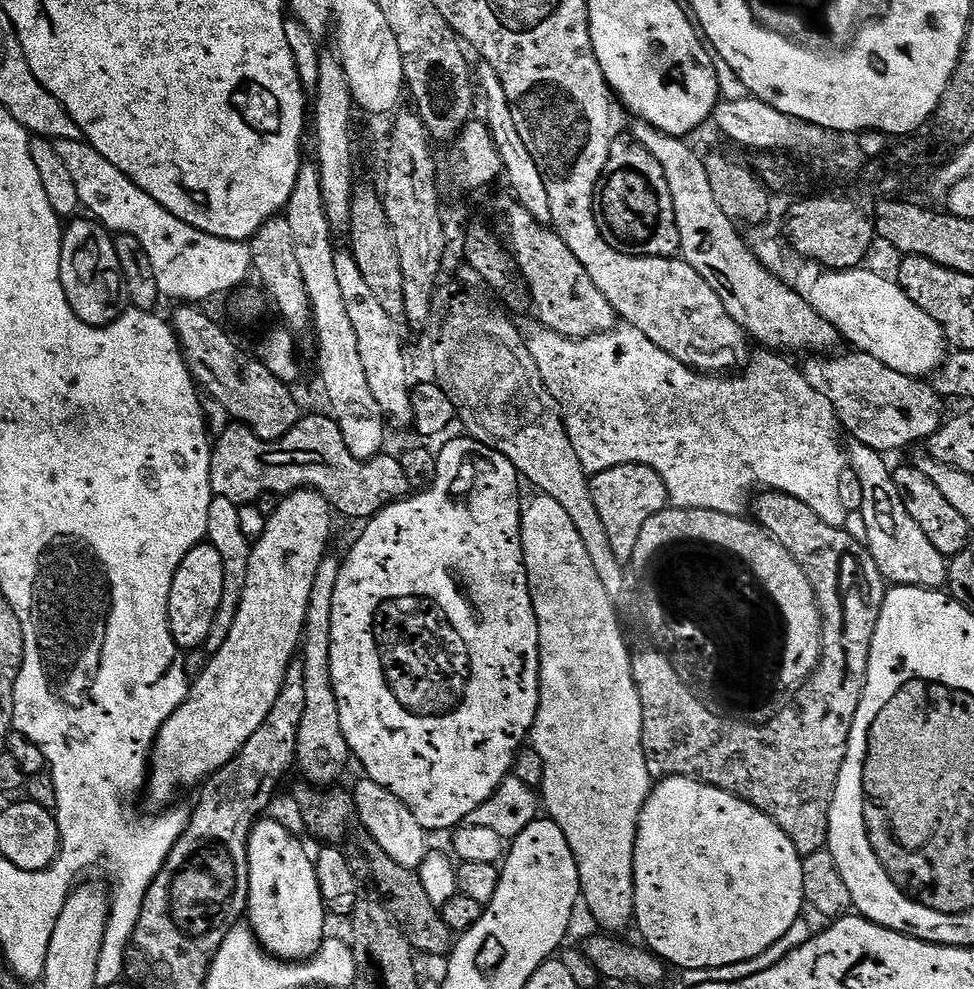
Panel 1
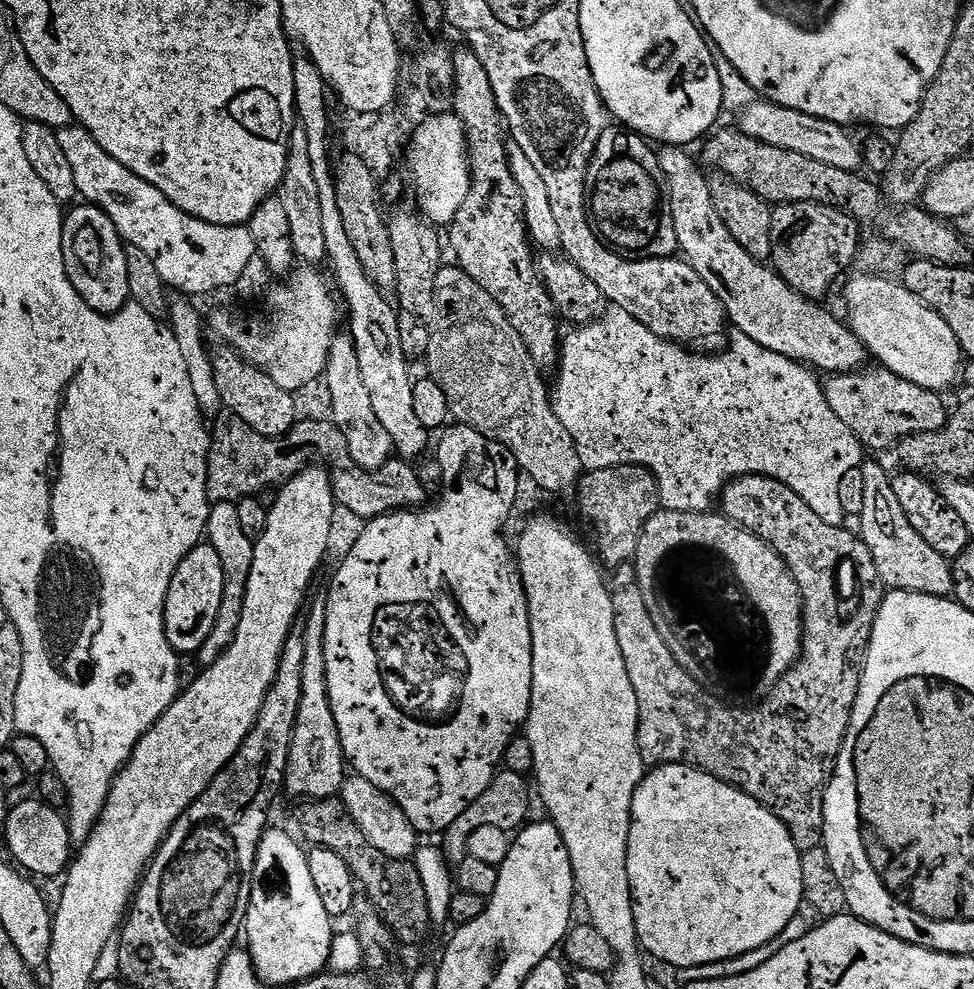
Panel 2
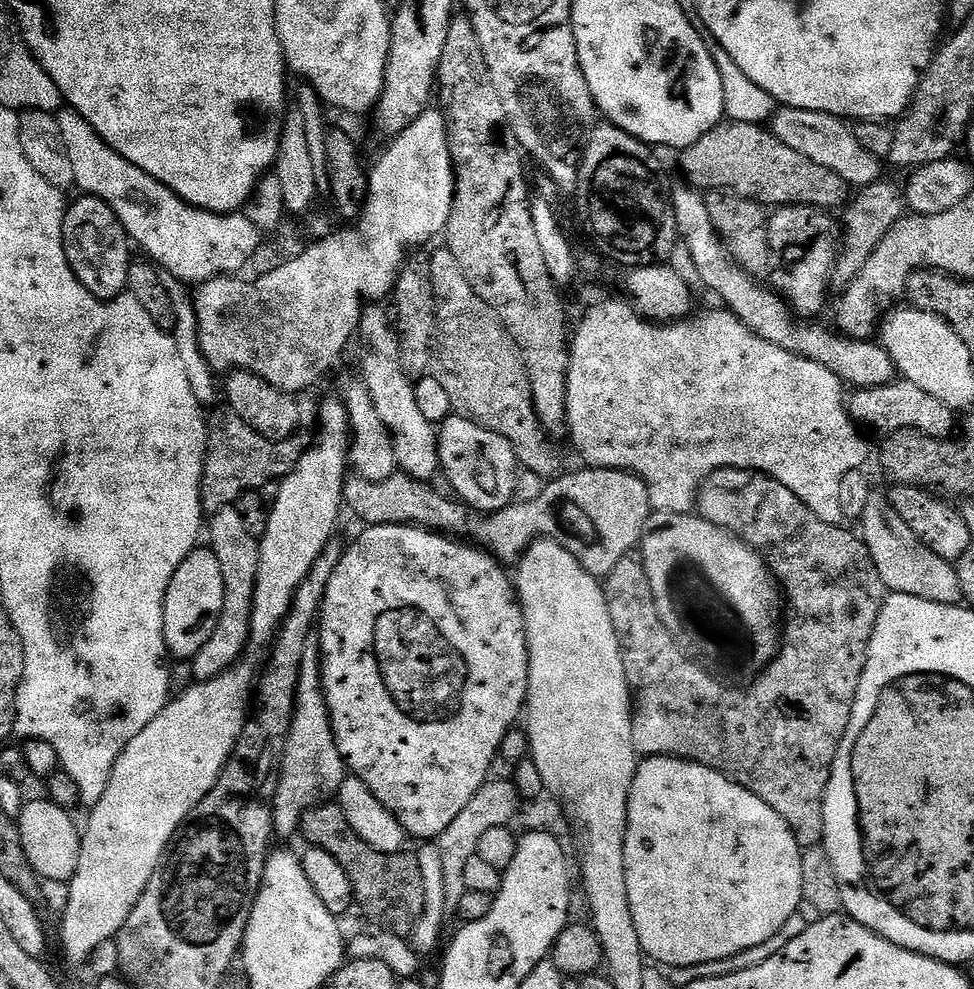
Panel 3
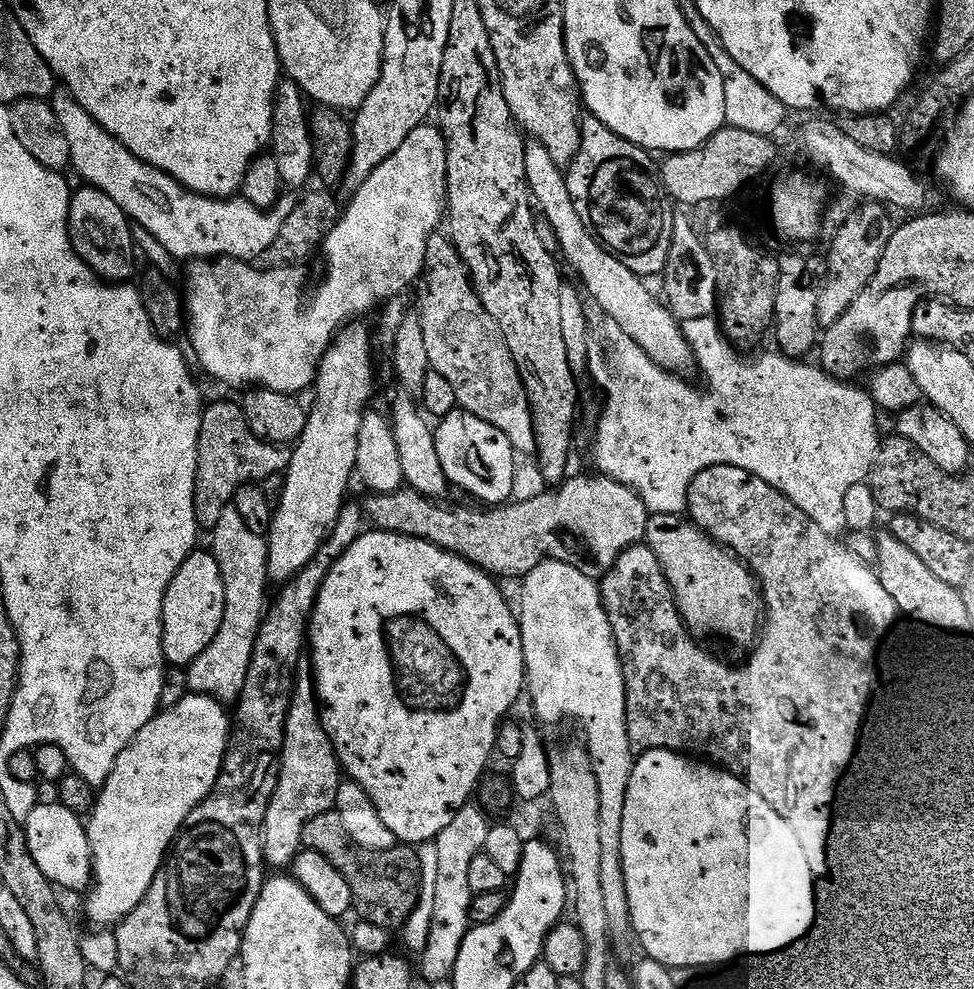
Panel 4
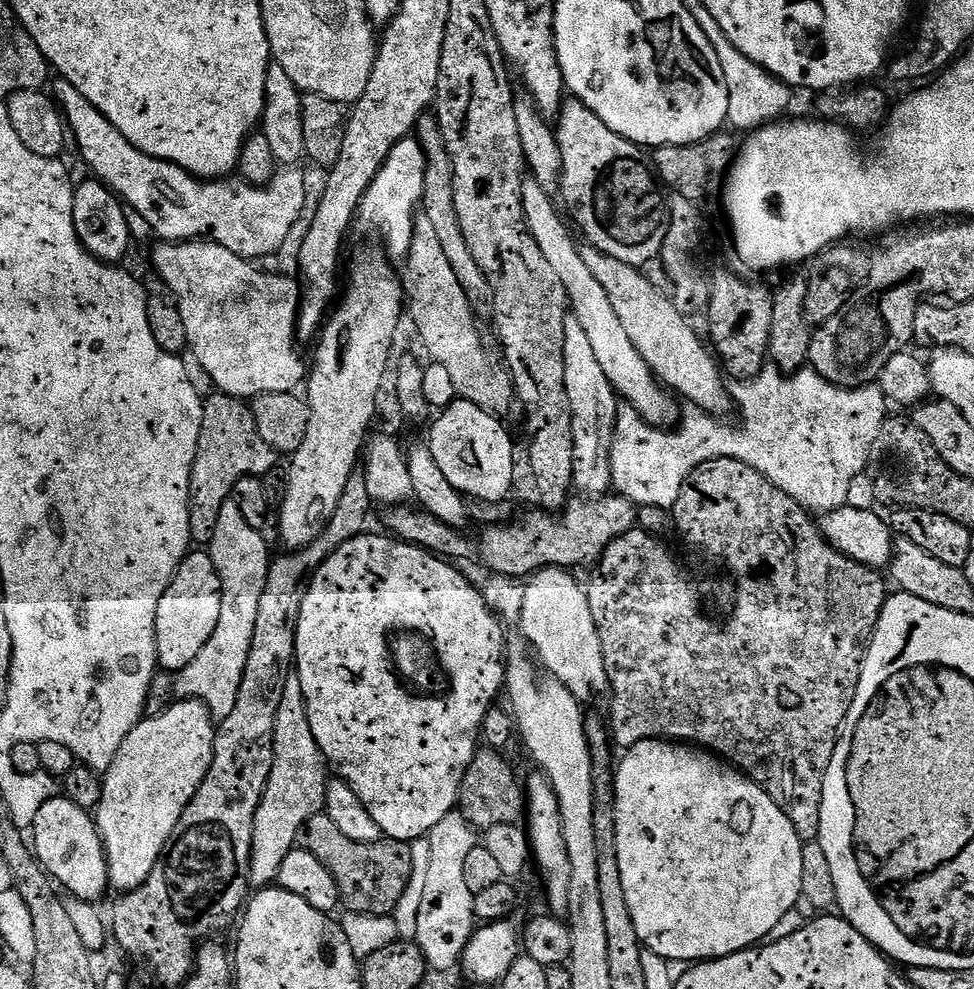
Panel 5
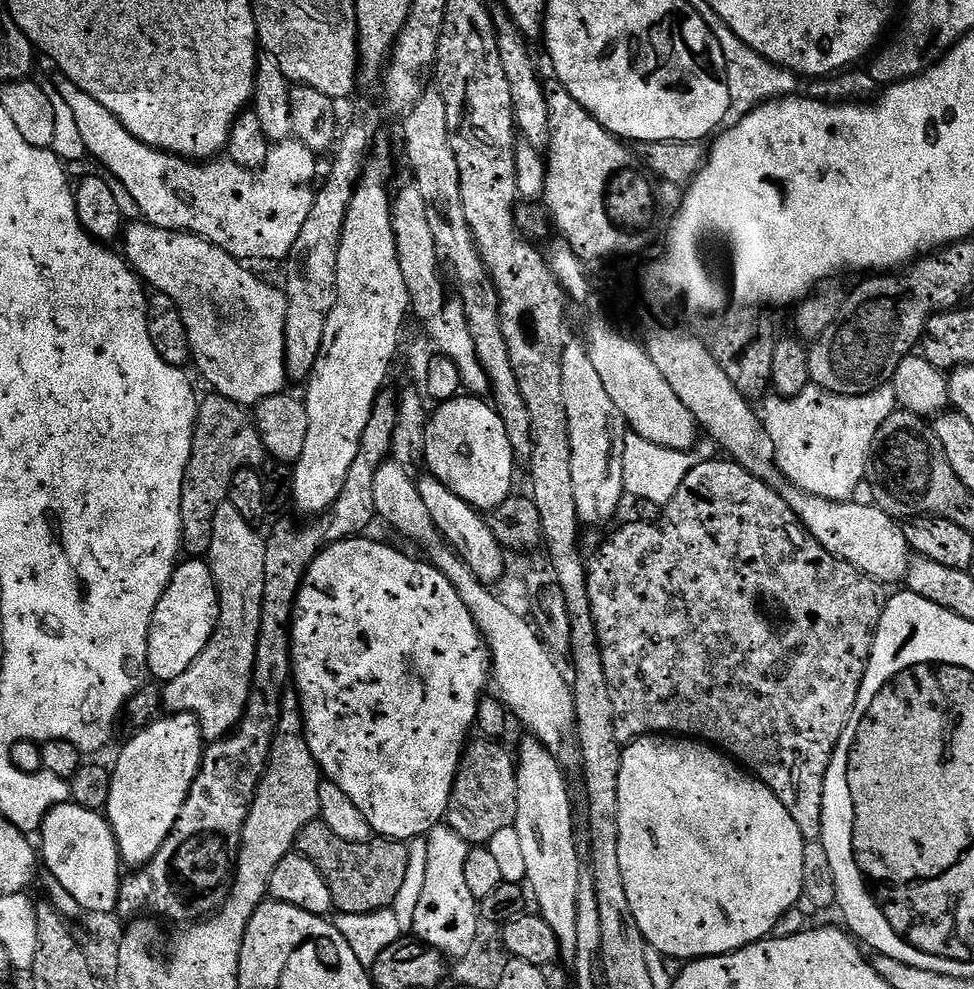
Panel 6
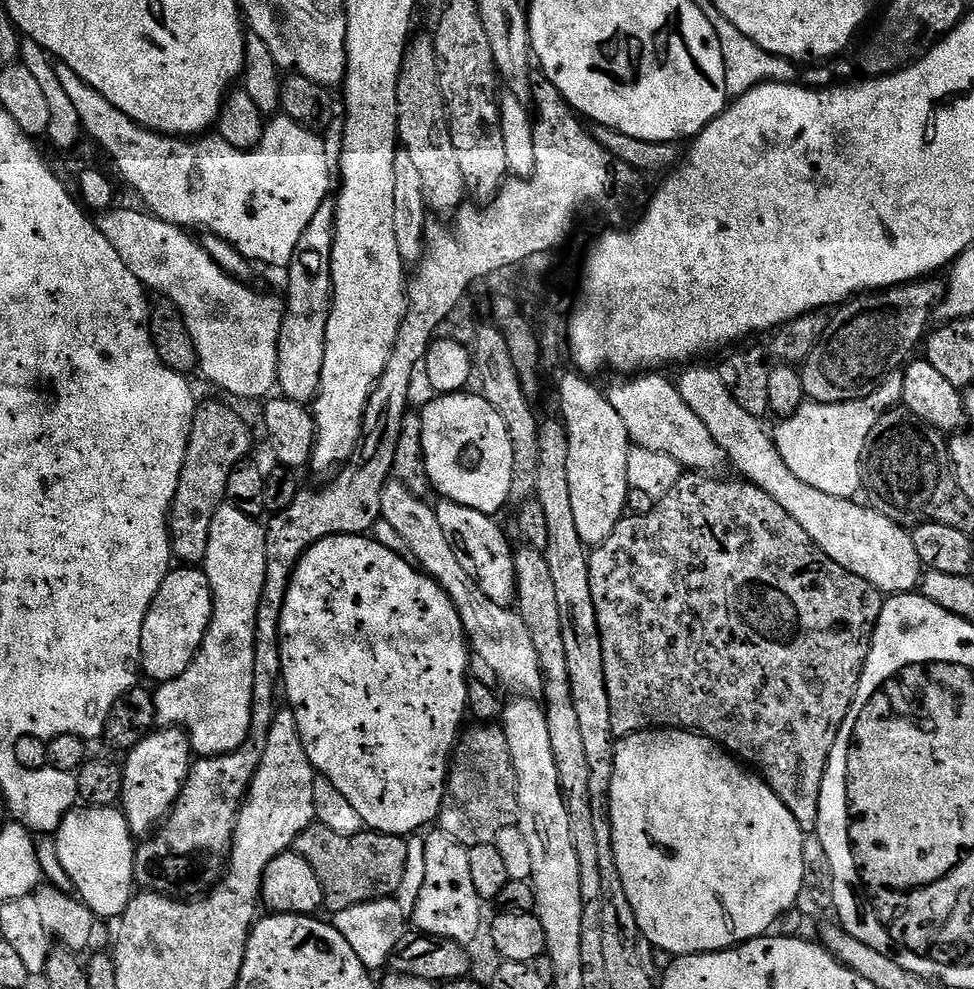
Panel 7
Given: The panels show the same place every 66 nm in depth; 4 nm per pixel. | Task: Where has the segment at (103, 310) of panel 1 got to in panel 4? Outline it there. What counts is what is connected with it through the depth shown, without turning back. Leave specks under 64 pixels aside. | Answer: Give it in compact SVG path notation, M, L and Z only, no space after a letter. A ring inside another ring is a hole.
M87 186L77 187L73 191L68 215L68 237L78 258L95 276L105 282L129 279L128 275L132 272L132 264L128 261L132 256L132 232L133 225L114 198L102 194L102 190Z

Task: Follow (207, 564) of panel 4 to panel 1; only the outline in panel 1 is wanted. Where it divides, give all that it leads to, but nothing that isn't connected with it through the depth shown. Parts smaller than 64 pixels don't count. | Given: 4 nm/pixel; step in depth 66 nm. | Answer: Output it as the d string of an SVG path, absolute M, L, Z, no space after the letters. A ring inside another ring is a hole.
M195 544L190 554L182 558L182 566L178 566L170 586L168 603L170 634L180 649L203 649L207 645L210 626L214 626L214 614L218 614L218 606L222 606L223 581L222 558L212 544Z

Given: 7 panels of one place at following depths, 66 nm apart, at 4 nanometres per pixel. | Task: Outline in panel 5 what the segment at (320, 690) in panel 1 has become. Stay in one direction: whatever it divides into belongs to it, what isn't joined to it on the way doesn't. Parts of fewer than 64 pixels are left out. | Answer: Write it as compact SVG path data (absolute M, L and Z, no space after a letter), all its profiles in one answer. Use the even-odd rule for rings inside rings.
M290 682L286 686L286 694L282 694L282 706L278 708L278 718L274 721L274 766L270 770L262 802L258 806L258 814L254 818L252 857L248 871L248 879L253 889L259 890L276 884L276 875L286 854L290 854L290 850L297 847L298 830L302 830L302 826L311 816L318 816L324 812L329 779L328 761L324 759L318 742L314 742L314 730L310 730L310 718L302 686L298 682Z

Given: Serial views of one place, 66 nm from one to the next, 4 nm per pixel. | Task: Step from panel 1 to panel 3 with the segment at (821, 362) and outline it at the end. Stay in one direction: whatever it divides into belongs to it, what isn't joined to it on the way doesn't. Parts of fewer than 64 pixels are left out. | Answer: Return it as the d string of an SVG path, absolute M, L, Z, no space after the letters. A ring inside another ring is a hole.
M903 378L877 388L861 388L853 391L847 405L848 412L857 425L865 429L873 428L876 432L884 432L883 434L911 430L932 436L935 440L947 440L953 435L952 427L955 424L957 427L958 424L958 420L952 417L955 416L953 409L947 408L942 401L934 398L934 394L926 394L926 390L914 386Z

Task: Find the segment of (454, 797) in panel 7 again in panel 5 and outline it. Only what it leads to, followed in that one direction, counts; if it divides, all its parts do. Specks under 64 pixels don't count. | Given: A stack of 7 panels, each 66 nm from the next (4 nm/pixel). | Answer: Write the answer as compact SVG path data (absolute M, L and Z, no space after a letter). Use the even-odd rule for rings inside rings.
M479 749L463 776L458 810L475 831L485 832L494 826L517 824L523 819L526 796L523 787L516 785L514 772L504 758L492 749Z

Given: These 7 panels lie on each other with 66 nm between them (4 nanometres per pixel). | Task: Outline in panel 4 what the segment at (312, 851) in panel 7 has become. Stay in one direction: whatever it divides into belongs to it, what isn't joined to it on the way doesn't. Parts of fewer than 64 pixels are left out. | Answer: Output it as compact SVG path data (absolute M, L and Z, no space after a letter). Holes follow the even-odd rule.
M335 810L310 818L302 830L299 843L322 854L322 858L326 858L342 874L342 878L346 878L352 895L352 907L361 921L387 930L400 930L416 911L421 875L419 854L415 847L397 846L381 852L366 850L354 843L350 834L346 834Z

